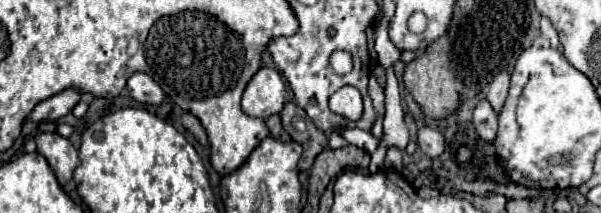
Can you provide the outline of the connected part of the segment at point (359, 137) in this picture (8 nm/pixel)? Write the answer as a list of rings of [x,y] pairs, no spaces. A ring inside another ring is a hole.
[[[346,129],[346,131],[340,131],[340,135],[348,143],[352,143],[352,145],[356,145],[356,147],[368,151],[368,153],[374,153],[378,149],[378,145],[380,145],[380,141],[372,133],[362,131],[362,129]]]

